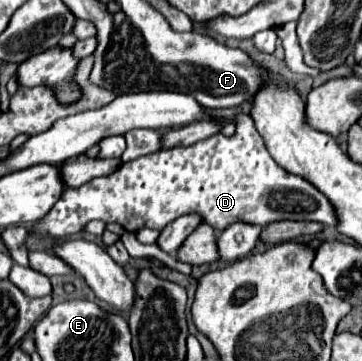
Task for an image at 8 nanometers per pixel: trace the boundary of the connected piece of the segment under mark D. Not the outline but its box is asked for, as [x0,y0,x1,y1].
[33,113,335,241]

